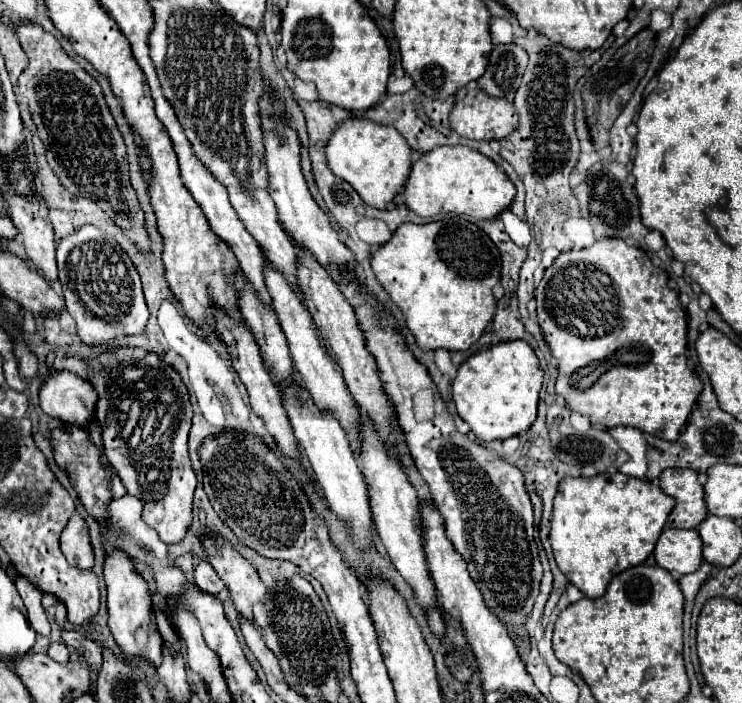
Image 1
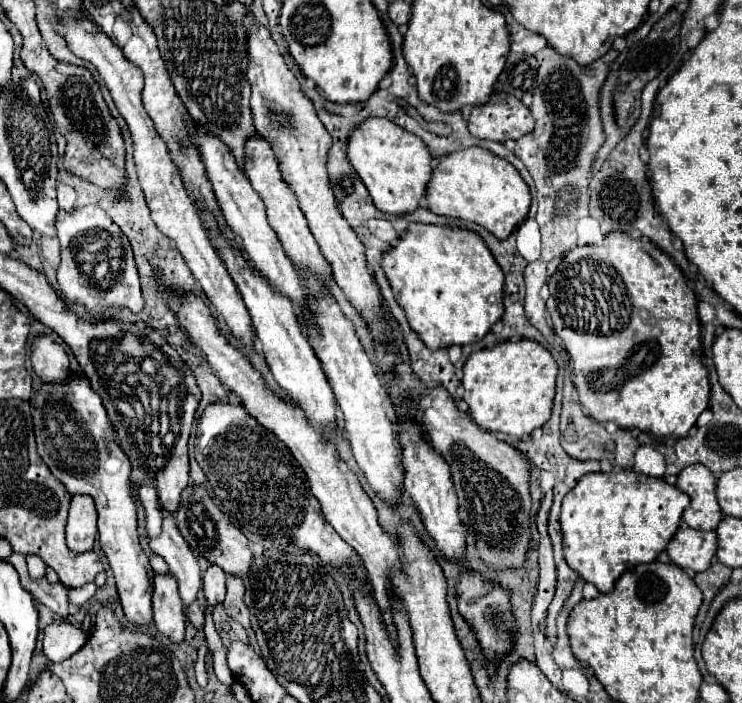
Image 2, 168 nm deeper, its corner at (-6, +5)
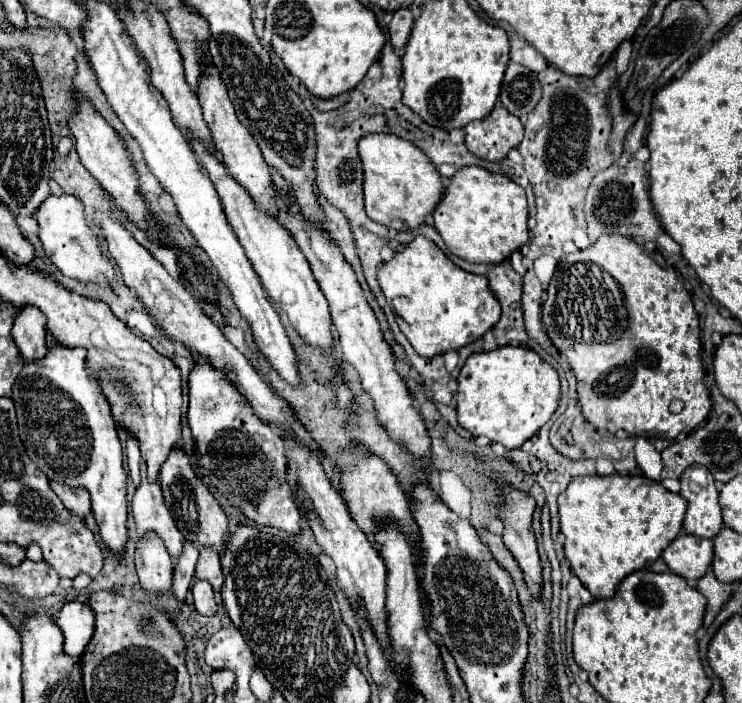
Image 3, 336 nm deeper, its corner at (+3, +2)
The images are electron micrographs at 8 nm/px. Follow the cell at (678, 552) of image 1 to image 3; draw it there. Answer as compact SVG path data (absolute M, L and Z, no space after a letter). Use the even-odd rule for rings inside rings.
M679 535L663 551L663 561L667 563L667 567L675 575L681 575L683 579L703 577L711 565L711 557L713 557L711 539L693 535Z

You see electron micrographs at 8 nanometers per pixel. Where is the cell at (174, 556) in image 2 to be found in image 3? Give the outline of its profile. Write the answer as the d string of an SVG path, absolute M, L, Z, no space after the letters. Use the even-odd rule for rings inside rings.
M141 463L141 485L135 491L131 509L137 523L137 537L145 537L155 533L165 543L171 559L177 559L183 551L183 537L179 529L173 525L173 517L161 495L159 481L149 483L145 477L145 463Z

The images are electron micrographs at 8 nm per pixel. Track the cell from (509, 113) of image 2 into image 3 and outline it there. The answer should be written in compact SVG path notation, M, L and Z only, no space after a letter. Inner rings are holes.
M501 105L481 121L473 121L465 127L465 145L477 157L487 161L501 161L507 151L517 147L523 139L523 123L513 117Z

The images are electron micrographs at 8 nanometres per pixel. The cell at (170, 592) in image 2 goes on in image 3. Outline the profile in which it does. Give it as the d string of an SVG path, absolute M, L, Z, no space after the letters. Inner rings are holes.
M145 537L137 543L135 563L145 593L169 593L173 583L173 559L159 537Z

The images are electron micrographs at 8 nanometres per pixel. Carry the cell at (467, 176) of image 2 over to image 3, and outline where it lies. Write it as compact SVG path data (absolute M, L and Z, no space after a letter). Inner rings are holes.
M471 165L457 169L457 173L449 177L443 197L433 209L431 217L433 227L455 255L471 263L501 263L529 241L527 213L523 187L505 175Z

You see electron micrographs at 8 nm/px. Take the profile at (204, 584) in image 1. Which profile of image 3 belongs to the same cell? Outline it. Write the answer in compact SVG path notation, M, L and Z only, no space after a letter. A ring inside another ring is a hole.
M199 579L193 585L191 591L193 591L193 601L195 601L197 613L207 615L207 617L213 617L217 613L217 605L215 605L215 595L213 595L211 583L205 581L205 579Z

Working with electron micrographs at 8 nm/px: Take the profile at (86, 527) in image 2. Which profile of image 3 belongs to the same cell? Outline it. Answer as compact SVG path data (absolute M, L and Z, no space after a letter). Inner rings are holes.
M51 483L51 489L61 499L61 503L69 509L69 513L73 513L75 517L85 519L87 513L91 511L89 493L85 493L85 489L81 489L81 487L67 487L67 485L59 485L59 483Z

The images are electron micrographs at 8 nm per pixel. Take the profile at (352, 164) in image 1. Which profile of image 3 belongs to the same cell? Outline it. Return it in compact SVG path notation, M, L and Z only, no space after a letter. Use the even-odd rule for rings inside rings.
M367 133L367 137L361 137L357 147L359 147L361 163L363 163L363 191L365 191L367 215L373 221L387 225L395 231L407 231L411 227L425 223L425 217L431 215L431 211L435 209L433 205L437 205L443 195L443 179L437 173L435 165L427 159L427 155L411 141L401 139L393 133Z

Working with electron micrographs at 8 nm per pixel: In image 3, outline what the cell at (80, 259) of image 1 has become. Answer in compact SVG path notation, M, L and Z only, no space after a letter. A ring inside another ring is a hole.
M49 195L37 209L37 223L39 223L39 239L45 247L47 257L51 263L65 275L73 277L79 283L111 283L117 279L115 267L109 257L103 253L101 241L95 231L85 221L85 207L73 195Z

